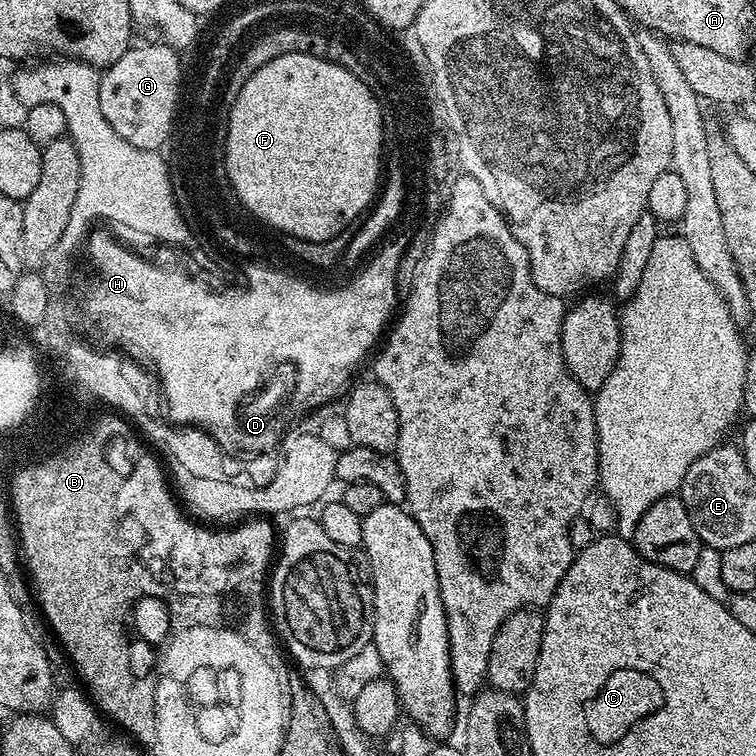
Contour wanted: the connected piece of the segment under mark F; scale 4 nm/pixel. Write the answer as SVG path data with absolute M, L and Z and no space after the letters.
M288 53L266 62L260 69L255 70L246 79L241 88L240 97L235 104L235 112L230 114L230 135L228 145L228 172L236 180L236 189L244 196L246 206L257 208L261 215L270 218L272 224L280 224L288 232L314 234L317 238L335 236L338 230L350 226L350 218L354 212L366 202L366 194L372 193L372 179L374 178L374 144L380 143L380 126L383 124L383 110L381 101L350 70L332 61L306 53Z

